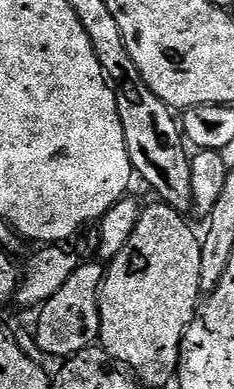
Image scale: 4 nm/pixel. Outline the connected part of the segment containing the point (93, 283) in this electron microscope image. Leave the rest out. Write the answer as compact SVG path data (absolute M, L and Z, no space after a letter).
M100 262L83 264L67 280L67 285L55 293L40 308L37 319L37 347L45 355L68 357L94 346L101 333L101 283L105 280L106 268Z

